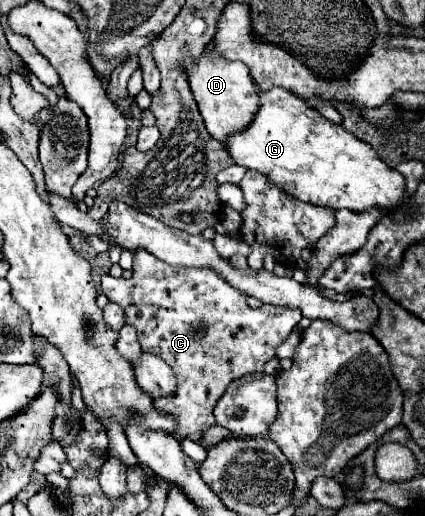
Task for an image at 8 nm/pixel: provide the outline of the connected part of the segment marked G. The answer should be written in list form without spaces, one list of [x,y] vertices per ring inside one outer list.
[[[272,88],[268,92],[262,92],[260,104],[262,106],[254,122],[242,134],[232,134],[228,138],[226,150],[230,152],[236,164],[262,172],[284,192],[292,194],[294,198],[302,202],[326,206],[332,210],[346,208],[352,212],[364,212],[370,208],[380,208],[390,216],[396,210],[404,210],[404,206],[408,206],[404,176],[400,176],[398,170],[390,168],[370,144],[356,138],[342,126],[326,120],[320,112],[316,112],[306,102],[302,102],[298,96],[292,96],[286,90]]]

